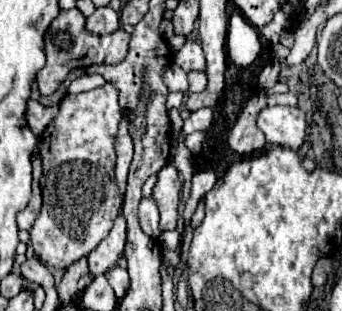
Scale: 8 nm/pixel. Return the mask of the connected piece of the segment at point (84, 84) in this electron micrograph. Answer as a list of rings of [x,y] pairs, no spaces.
[[[82,75],[78,79],[74,79],[68,87],[68,93],[82,93],[82,91],[90,91],[96,87],[102,87],[106,81],[102,75]]]

